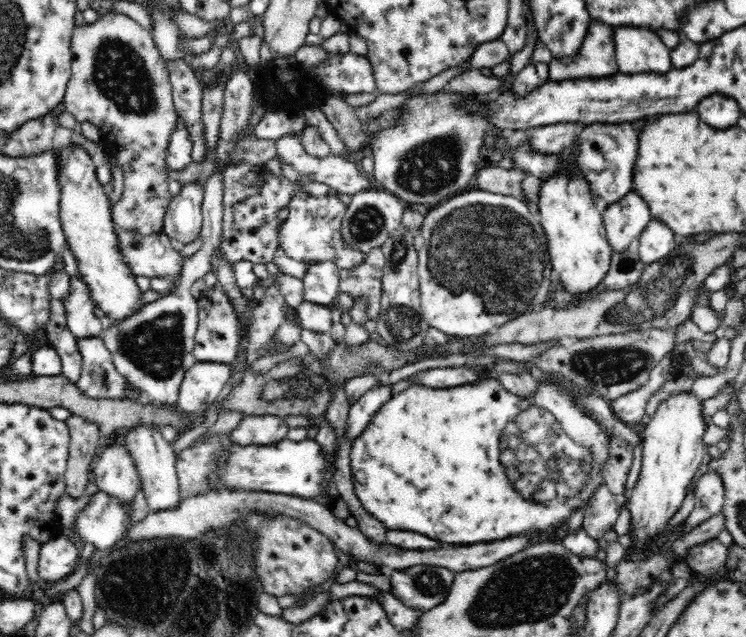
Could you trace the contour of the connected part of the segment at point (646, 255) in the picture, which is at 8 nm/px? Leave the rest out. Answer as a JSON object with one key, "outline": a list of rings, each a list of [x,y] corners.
{"outline":[[[654,217],[639,236],[640,260],[649,265],[666,256],[677,243],[675,232],[662,219]]]}

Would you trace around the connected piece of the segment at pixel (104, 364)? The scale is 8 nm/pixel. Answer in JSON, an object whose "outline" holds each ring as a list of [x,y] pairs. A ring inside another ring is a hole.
{"outline":[[[78,338],[76,343],[82,364],[80,378],[73,384],[80,394],[94,400],[140,398],[140,392],[129,388],[115,368],[112,354],[101,338]]]}

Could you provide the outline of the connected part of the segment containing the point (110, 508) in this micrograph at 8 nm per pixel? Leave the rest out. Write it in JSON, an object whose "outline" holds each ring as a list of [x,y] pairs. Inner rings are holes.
{"outline":[[[96,492],[75,516],[73,533],[79,542],[93,544],[95,548],[110,548],[118,539],[126,536],[128,509],[115,498]]]}

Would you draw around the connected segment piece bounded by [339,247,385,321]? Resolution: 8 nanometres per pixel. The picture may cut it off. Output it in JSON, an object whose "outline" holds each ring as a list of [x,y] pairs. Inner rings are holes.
{"outline":[[[381,247],[368,252],[368,260],[354,270],[340,270],[339,294],[347,294],[353,302],[364,301],[368,321],[374,321],[381,310],[381,278],[385,263]]]}

